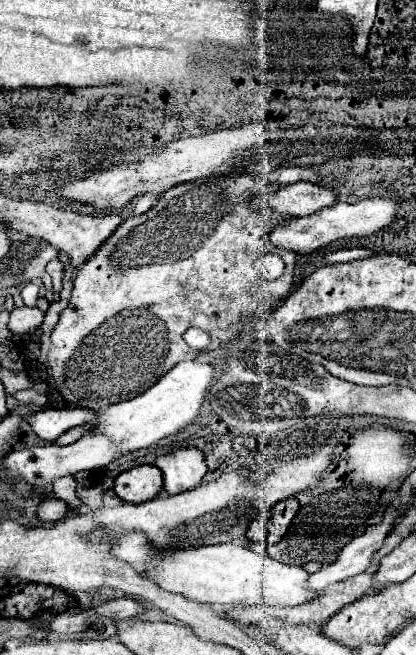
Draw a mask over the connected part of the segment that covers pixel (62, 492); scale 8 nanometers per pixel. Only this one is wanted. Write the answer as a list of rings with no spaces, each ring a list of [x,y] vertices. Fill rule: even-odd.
[[[62,476],[62,478],[56,478],[56,484],[54,484],[54,490],[52,490],[52,492],[54,492],[58,498],[66,500],[72,508],[80,510],[82,502],[76,498],[74,488],[76,488],[76,480],[74,480],[74,476]]]

